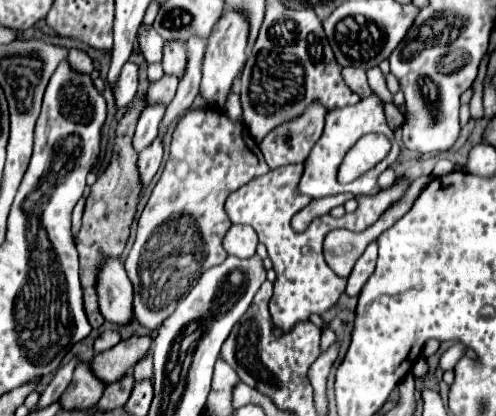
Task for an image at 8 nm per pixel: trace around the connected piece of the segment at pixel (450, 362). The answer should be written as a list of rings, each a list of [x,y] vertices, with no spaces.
[[[456,343],[456,345],[452,345],[450,349],[446,349],[444,353],[442,353],[442,357],[440,357],[440,369],[442,371],[448,371],[448,369],[454,369],[454,365],[458,363],[458,359],[464,355],[464,353],[472,353],[470,349],[466,351],[466,347],[462,345],[462,343]]]

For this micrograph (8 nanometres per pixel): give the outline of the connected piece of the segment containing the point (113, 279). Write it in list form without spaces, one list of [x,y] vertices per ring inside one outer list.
[[[112,257],[100,265],[96,295],[104,319],[118,325],[124,325],[132,319],[132,283],[120,259]]]

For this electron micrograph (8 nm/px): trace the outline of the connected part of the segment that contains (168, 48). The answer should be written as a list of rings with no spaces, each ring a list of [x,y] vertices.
[[[166,43],[164,45],[164,59],[162,59],[162,67],[166,75],[176,75],[180,79],[180,75],[184,75],[184,67],[188,63],[188,55],[186,55],[186,45],[184,43]]]

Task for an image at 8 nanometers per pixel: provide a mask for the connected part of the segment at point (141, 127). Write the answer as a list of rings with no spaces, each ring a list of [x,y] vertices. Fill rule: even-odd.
[[[156,105],[156,107],[146,107],[138,119],[138,125],[136,125],[136,133],[132,137],[132,147],[140,153],[144,151],[144,147],[148,147],[148,143],[152,143],[158,135],[158,125],[162,121],[162,115],[164,115],[166,107],[162,105]]]

